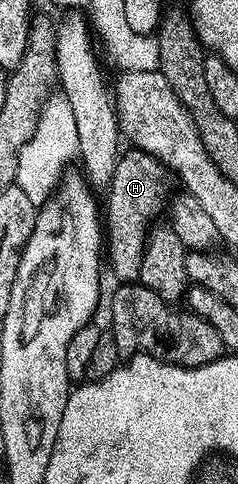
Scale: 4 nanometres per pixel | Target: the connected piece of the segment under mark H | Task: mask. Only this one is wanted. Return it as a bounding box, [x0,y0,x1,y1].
[105,150,168,282]

